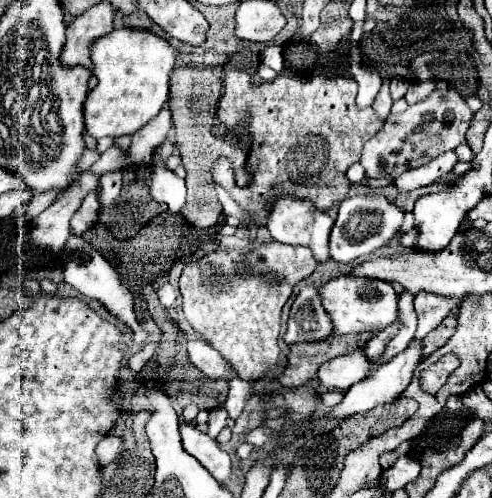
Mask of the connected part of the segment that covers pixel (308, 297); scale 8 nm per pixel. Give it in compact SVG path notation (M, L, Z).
M307 286L297 294L291 306L283 340L287 344L301 344L319 342L325 338L329 338L329 316L321 306L321 298L317 298L317 290L313 286Z

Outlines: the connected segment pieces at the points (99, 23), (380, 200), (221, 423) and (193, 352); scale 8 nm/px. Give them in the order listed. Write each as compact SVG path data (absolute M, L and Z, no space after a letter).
M101 2L89 8L85 14L77 16L67 26L67 42L59 56L61 66L63 68L85 66L87 70L93 72L91 44L97 38L109 34L109 30L113 30L113 18L115 18L115 12L109 6L109 2Z
M351 196L339 206L335 226L329 236L329 254L337 262L351 262L363 254L371 254L385 246L395 234L399 234L403 212L385 196Z
M223 406L211 410L211 412L209 412L209 430L207 430L207 434L209 434L211 438L217 438L217 434L221 432L221 428L225 428L227 418L229 418L229 416L227 416L227 410L225 410Z
M189 340L187 342L189 360L209 378L229 378L227 364L223 356L205 340Z

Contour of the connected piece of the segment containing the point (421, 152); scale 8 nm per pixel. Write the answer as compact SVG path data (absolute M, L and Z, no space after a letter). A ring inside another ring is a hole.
M437 88L431 96L409 106L405 112L395 116L391 114L383 128L363 146L361 166L365 168L365 176L395 180L403 172L425 166L447 150L455 150L465 142L465 132L469 130L473 114L475 112L465 104L455 88Z

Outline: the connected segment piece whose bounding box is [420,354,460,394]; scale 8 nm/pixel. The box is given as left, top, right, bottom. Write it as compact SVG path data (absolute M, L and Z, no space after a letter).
M454 354L443 356L433 366L421 373L420 386L430 394L436 393L447 381L447 376L460 365L460 359Z

